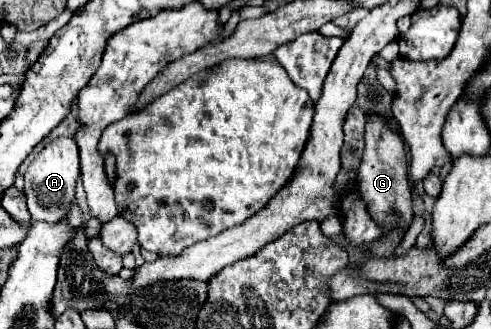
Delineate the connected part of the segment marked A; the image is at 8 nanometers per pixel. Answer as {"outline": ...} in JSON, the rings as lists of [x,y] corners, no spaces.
{"outline":[[[53,138],[27,166],[25,170],[25,196],[29,214],[33,220],[43,220],[49,224],[59,222],[71,208],[75,196],[75,182],[79,178],[79,150],[73,138]]]}

